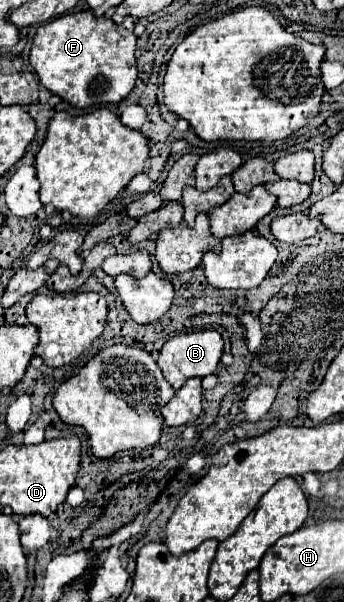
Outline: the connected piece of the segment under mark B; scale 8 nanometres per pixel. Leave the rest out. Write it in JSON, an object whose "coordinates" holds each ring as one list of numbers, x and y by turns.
{"coordinates":[[202,329,202,331,194,331,194,333,176,335,176,337,168,339,164,343,164,347,160,349,158,367,162,369,166,381,174,389,180,389,190,377,206,377,206,375,214,373,220,363,220,357,222,357,222,349,224,349,222,335,214,329]]}

